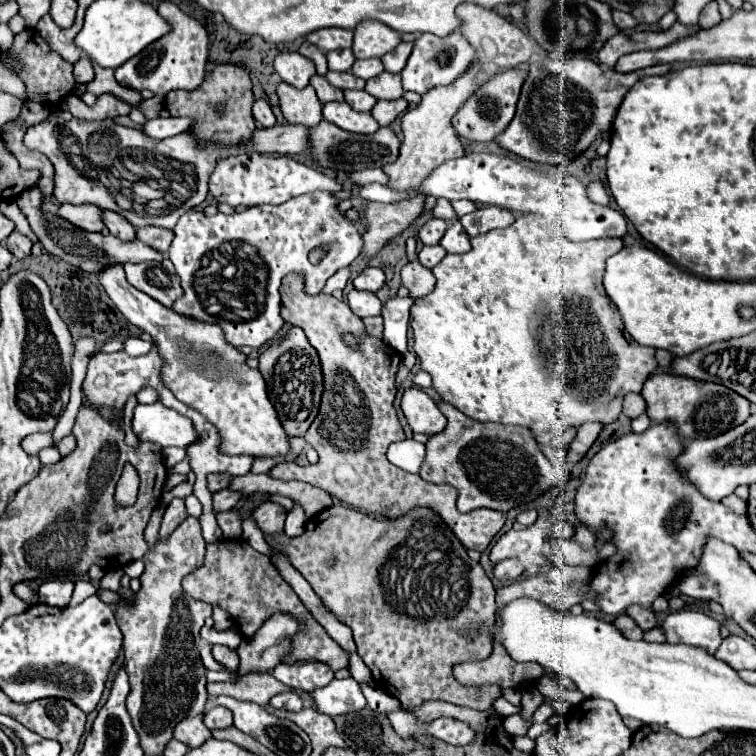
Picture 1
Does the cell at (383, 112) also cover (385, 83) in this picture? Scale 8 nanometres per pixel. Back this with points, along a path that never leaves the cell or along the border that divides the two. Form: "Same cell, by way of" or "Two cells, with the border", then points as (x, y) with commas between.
Two cells, with the border (377, 100), (390, 101), (397, 100), (398, 98), (402, 97)

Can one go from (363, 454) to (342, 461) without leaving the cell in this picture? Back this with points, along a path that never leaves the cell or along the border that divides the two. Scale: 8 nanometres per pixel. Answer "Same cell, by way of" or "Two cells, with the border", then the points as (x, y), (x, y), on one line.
Same cell, by way of (352, 460)

